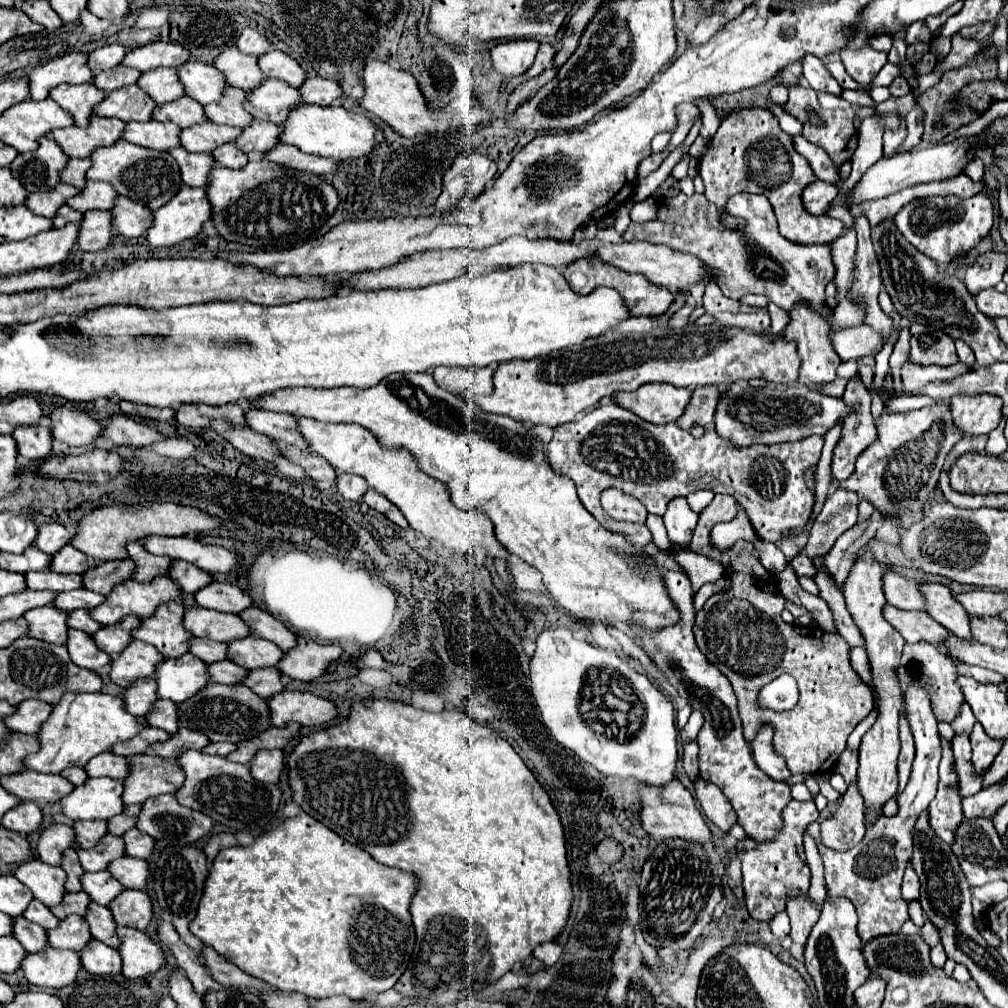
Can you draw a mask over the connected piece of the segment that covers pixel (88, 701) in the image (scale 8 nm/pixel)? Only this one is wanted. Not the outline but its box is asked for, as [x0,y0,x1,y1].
[27,693,141,773]

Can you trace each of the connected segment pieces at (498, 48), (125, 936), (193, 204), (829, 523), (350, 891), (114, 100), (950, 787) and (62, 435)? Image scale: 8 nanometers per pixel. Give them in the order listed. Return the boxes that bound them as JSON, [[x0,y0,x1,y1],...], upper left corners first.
[[491,39,539,77],[117,927,167,979],[147,187,211,247],[803,489,859,559],[191,813,417,999],[95,85,155,121],[929,739,963,845],[49,407,103,449]]

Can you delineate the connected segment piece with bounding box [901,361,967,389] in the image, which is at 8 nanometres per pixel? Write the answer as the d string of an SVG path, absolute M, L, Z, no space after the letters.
M905 361L901 367L901 381L905 389L919 389L919 385L927 385L927 381L957 377L959 373L967 373L965 365L951 365L951 367L937 367L937 365L915 365Z

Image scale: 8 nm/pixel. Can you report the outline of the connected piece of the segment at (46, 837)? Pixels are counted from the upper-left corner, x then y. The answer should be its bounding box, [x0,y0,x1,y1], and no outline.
[37,825,79,865]

